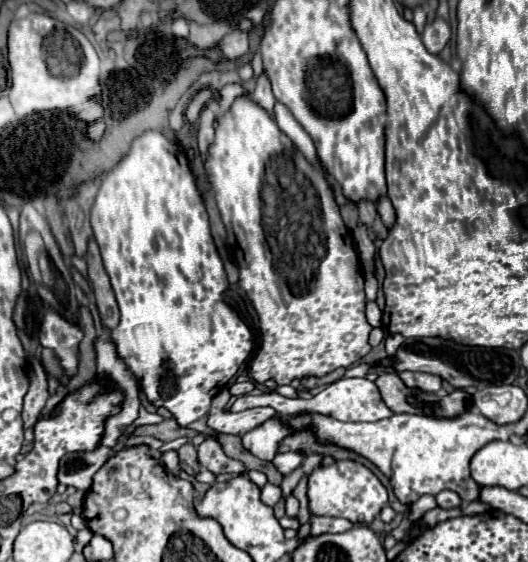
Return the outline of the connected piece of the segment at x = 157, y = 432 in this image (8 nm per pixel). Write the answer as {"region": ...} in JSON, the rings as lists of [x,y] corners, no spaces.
{"region":[[[170,417],[170,419],[164,419],[162,423],[158,425],[144,425],[144,427],[136,427],[134,429],[136,435],[152,435],[156,439],[160,439],[162,443],[168,443],[168,441],[174,441],[176,437],[194,437],[196,433],[190,431],[190,429],[182,429],[178,427],[176,419]]]}

